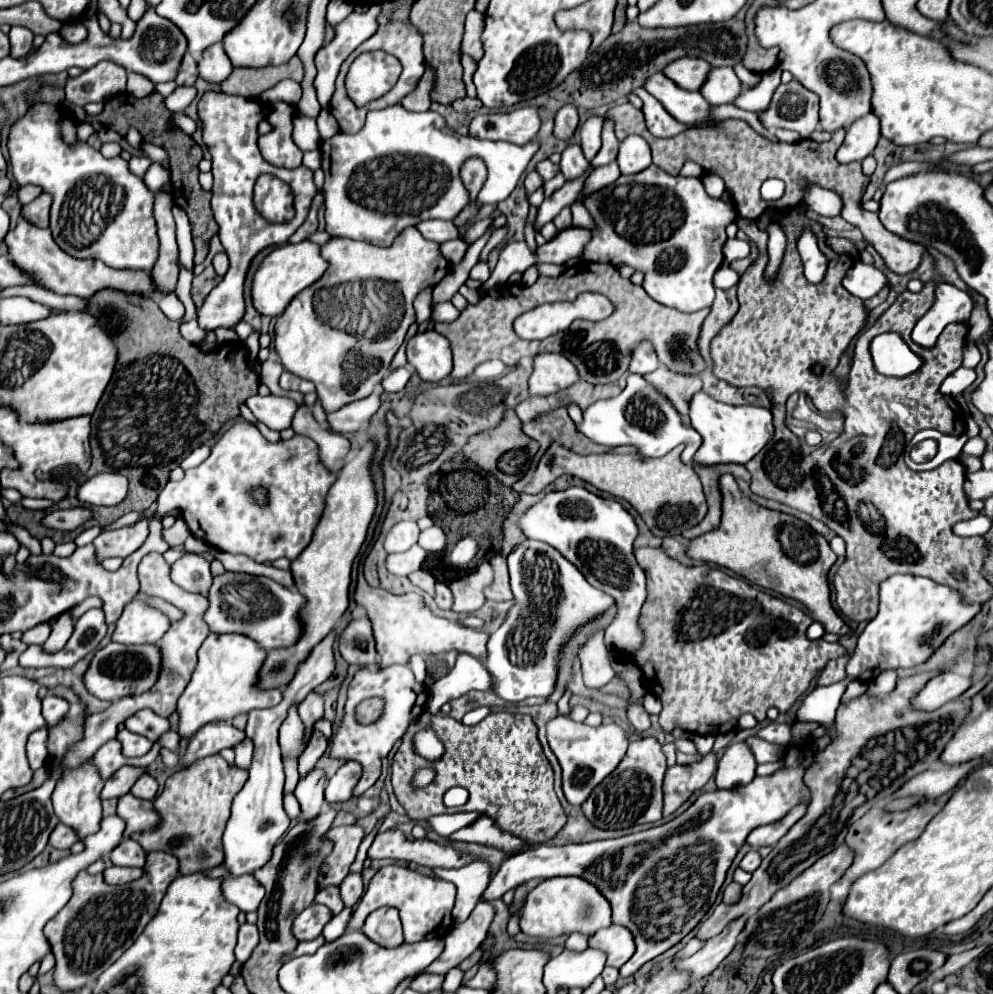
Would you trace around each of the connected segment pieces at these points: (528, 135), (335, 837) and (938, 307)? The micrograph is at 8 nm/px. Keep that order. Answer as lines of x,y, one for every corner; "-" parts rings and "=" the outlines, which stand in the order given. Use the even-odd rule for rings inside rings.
523,106
513,112
477,114
469,124
469,134
487,140
507,140
513,144
527,144
539,132
541,118
535,106
=
355,824
331,828
327,832
327,838
333,842
333,850
329,856
325,856
323,864
319,866
317,888
341,886
341,882
349,874
349,866
355,860
355,854
363,836
365,836
363,828
=
939,282
935,286
935,302
927,314
915,324
913,340
919,346
933,346
941,330
951,322
967,322
971,312
971,296
953,284

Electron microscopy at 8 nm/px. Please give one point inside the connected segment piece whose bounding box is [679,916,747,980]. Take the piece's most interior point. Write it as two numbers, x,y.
716,949

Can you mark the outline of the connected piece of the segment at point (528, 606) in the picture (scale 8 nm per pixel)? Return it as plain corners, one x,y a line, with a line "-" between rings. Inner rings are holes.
523,540
515,546
507,556
507,564
511,590
517,602
511,608
509,622
491,634
483,666
493,678
491,690
505,702
525,700
529,696
547,698
555,686
561,644
571,636
577,624
583,624
613,606
613,598
593,588
569,560
553,546
539,540

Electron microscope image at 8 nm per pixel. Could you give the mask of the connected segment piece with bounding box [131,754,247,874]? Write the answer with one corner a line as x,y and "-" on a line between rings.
217,754
199,760
187,770
179,770
167,778
163,792
153,802
153,808
161,816
159,824
149,832
133,832
131,838
139,842
147,852
161,850
179,858
179,872
193,874
207,868
219,866
223,862
221,836
225,830
225,820
229,818
229,808
233,796
247,782
247,772
237,766
227,766
227,762

